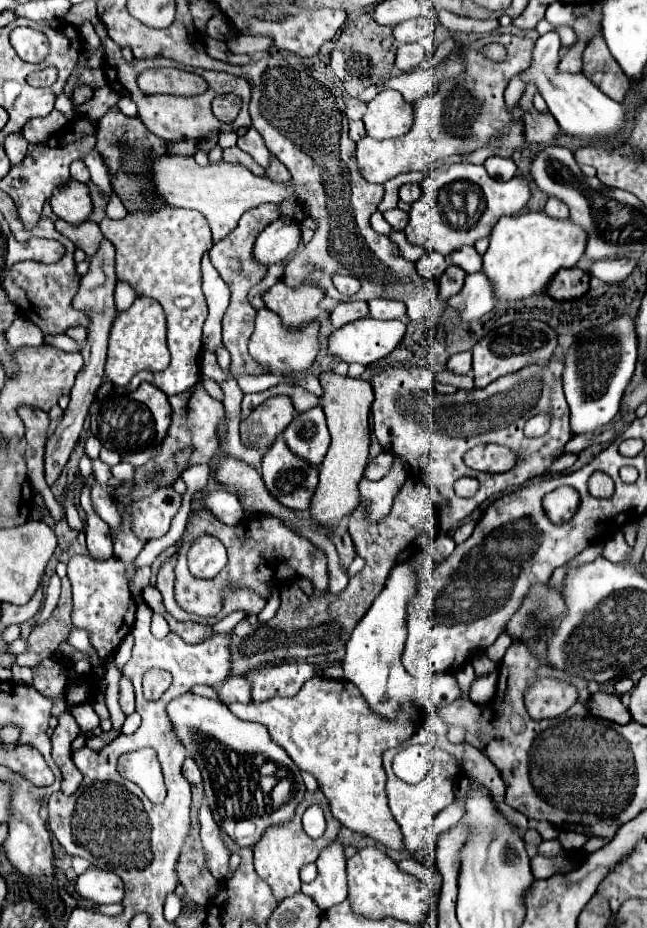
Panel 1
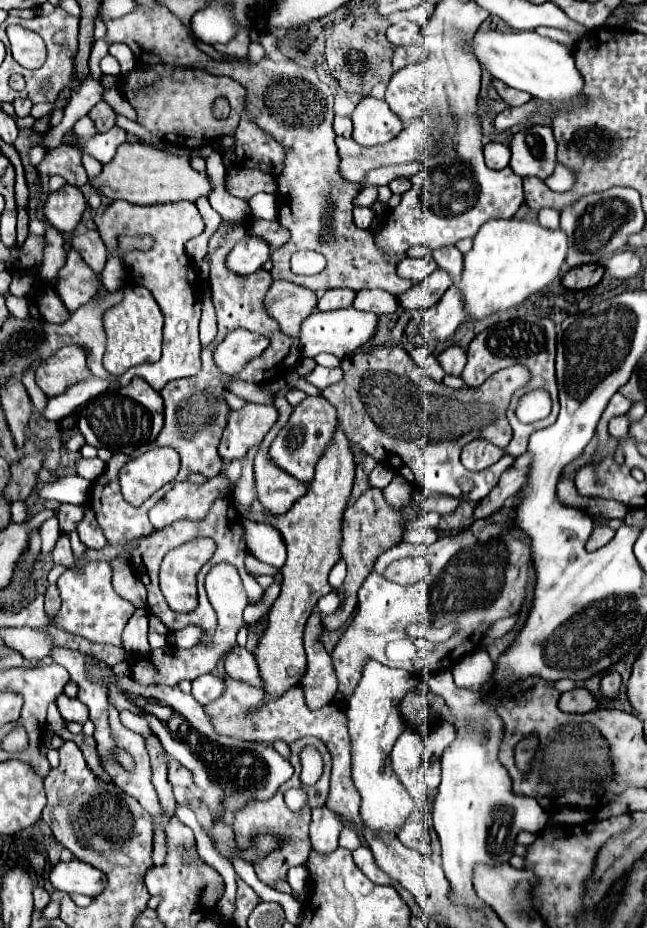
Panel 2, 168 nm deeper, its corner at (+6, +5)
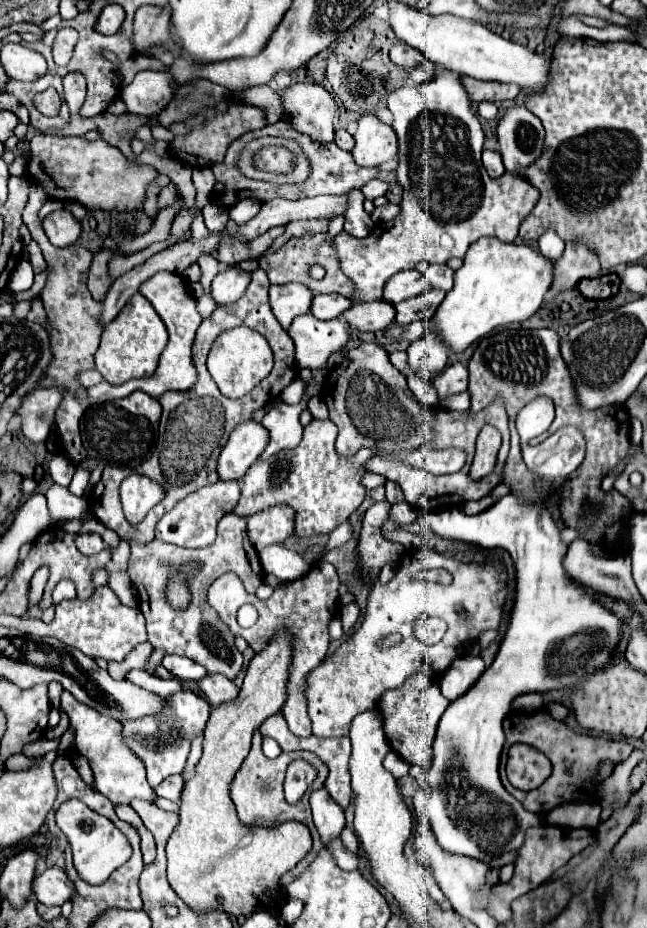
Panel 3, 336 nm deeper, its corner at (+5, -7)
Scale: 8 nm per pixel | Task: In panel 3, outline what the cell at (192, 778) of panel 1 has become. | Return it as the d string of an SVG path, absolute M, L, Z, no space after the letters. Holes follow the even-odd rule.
M174 774L174 776L166 778L166 780L162 780L162 782L156 786L154 792L156 792L156 796L166 798L166 800L172 800L172 802L178 804L178 794L182 792L182 782L184 782L184 778L182 778L180 774Z

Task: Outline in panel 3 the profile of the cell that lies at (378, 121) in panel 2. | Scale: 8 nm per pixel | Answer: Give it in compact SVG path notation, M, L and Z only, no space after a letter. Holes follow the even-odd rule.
M366 114L358 120L358 132L354 134L356 146L352 150L354 162L366 168L378 168L392 160L398 152L398 140L394 130L380 122L374 114Z

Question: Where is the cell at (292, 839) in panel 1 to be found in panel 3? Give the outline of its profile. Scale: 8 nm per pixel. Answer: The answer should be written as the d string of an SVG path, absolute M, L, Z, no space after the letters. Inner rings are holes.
M254 730L250 754L246 756L246 760L242 762L242 766L238 768L238 772L234 774L234 778L232 778L232 782L230 782L230 798L232 798L232 802L234 802L236 810L238 810L238 816L240 816L240 820L242 820L244 824L276 826L276 824L286 822L286 820L298 820L298 822L304 822L304 824L314 832L314 846L312 846L310 854L308 854L296 868L292 868L288 874L282 876L280 886L286 886L286 884L290 884L292 880L296 880L296 878L302 874L302 870L306 870L306 868L310 866L310 862L316 858L316 854L324 848L322 838L320 838L318 830L316 830L314 824L312 824L312 814L310 814L308 796L310 796L312 790L318 790L318 786L324 786L326 774L328 774L326 766L318 760L316 754L310 754L310 752L282 752L282 754L280 754L278 758L274 758L274 760L266 758L266 756L262 754L262 734L260 734L258 730ZM292 760L306 760L306 762L310 762L310 764L314 766L314 770L316 770L316 780L312 782L312 786L306 790L306 794L304 794L296 804L288 804L288 802L284 800L284 790L282 790L282 782L284 782L284 776L286 776L286 768L288 768L288 764L290 764Z

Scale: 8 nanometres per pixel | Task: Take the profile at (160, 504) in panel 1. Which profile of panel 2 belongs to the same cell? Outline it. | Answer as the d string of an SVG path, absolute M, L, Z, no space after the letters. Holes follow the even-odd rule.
M223 474L209 478L205 486L179 482L149 510L149 520L155 530L161 530L181 518L201 520L205 518L205 512L209 510L211 502L215 498L225 498L225 496L231 496L231 490Z

